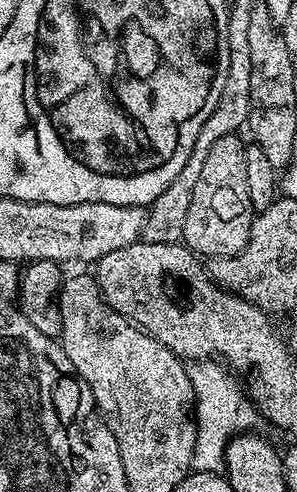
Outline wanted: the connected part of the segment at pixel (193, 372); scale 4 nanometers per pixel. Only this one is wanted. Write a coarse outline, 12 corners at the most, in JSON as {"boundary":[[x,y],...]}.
{"boundary":[[214,359],[188,369],[192,465],[218,473],[231,437],[253,430],[255,402]]}

